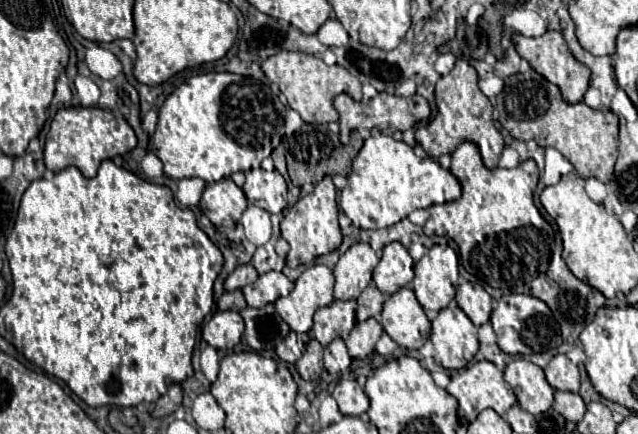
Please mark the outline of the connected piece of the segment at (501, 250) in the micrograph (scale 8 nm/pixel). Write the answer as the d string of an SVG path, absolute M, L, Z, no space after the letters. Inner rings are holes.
M462 142L452 152L450 172L462 184L462 196L454 202L432 206L424 234L452 238L460 248L460 262L466 272L492 288L510 292L514 286L528 284L546 272L554 248L554 232L532 202L538 184L536 162L526 160L512 170L488 170L482 164L478 146Z

